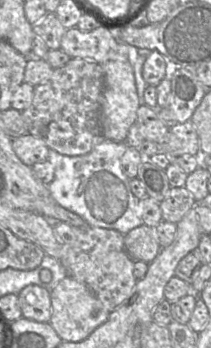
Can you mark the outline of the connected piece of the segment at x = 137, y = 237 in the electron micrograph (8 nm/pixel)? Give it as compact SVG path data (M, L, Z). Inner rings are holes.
M142 225L124 235L124 245L128 256L134 261L151 263L161 250L155 228Z

